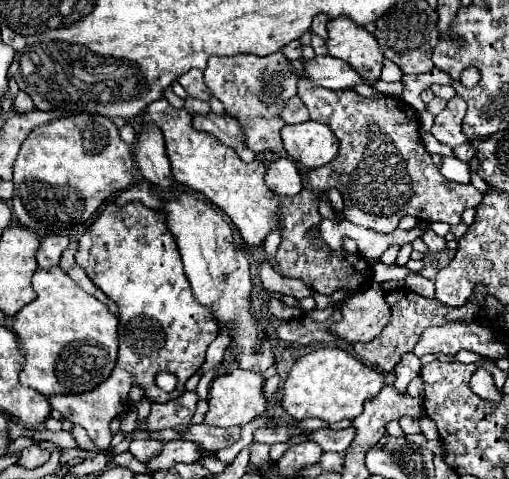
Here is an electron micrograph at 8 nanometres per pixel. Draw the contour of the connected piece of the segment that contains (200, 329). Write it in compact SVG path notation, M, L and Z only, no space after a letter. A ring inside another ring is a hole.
M135 201L123 207L109 203L79 239L75 259L89 279L119 305L119 359L111 377L93 391L83 395L51 395L49 403L73 425L81 425L97 449L107 451L111 445L109 423L127 411L131 385L141 385L147 399L157 403L179 397L185 391L185 381L201 369L205 351L219 329L211 311L191 295L179 247L165 225L165 215L143 203ZM159 371L177 375L179 383L173 393L165 393L155 385Z

